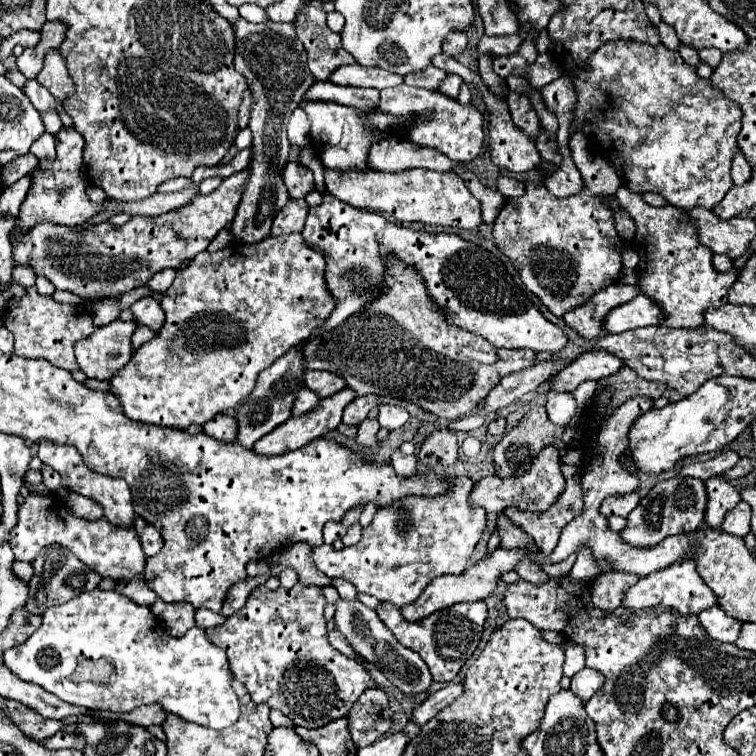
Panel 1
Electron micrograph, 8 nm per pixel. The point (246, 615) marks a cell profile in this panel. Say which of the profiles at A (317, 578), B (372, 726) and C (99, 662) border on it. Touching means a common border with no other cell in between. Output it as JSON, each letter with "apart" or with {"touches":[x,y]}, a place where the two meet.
{"A":{"touches":[310,583]},"B":{"touches":[358,698]},"C":{"touches":[221,650]}}

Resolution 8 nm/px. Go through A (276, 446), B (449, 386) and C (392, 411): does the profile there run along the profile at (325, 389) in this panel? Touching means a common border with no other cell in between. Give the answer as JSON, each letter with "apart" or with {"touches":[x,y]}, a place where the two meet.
{"A":{"touches":[334,394]},"B":{"touches":[330,372]},"C":"apart"}

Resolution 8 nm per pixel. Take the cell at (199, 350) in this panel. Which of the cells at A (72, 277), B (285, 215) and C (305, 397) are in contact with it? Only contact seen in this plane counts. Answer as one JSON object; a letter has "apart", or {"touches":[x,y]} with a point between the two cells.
{"A":{"touches":[197,254]},"B":{"touches":[286,234]},"C":"apart"}

